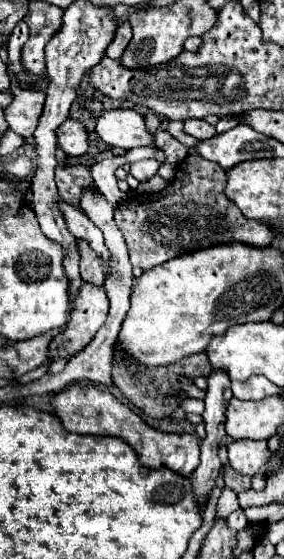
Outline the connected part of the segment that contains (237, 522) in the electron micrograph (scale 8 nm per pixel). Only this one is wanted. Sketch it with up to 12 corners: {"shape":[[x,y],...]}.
{"shape":[[239,507],[227,517],[229,527],[241,531],[249,525],[245,511]]}

